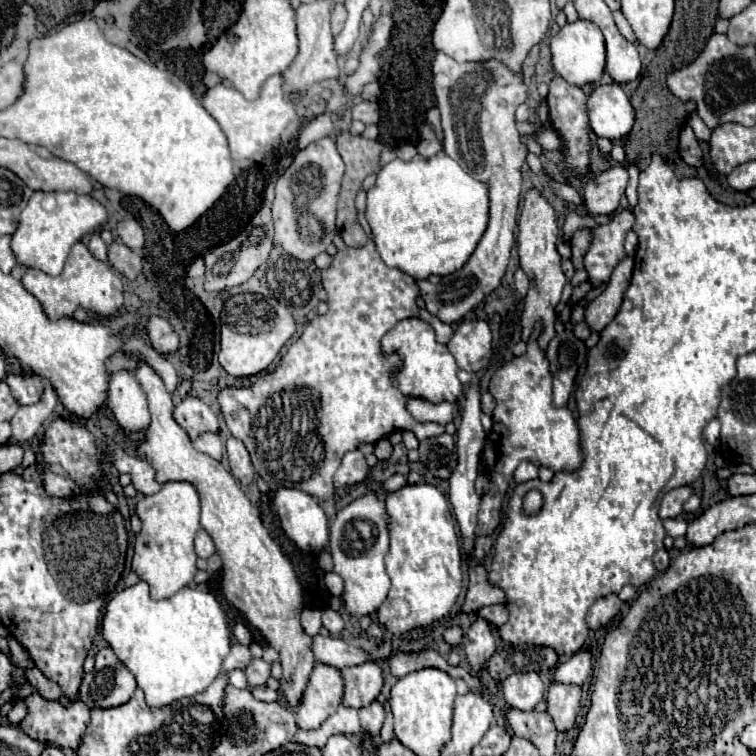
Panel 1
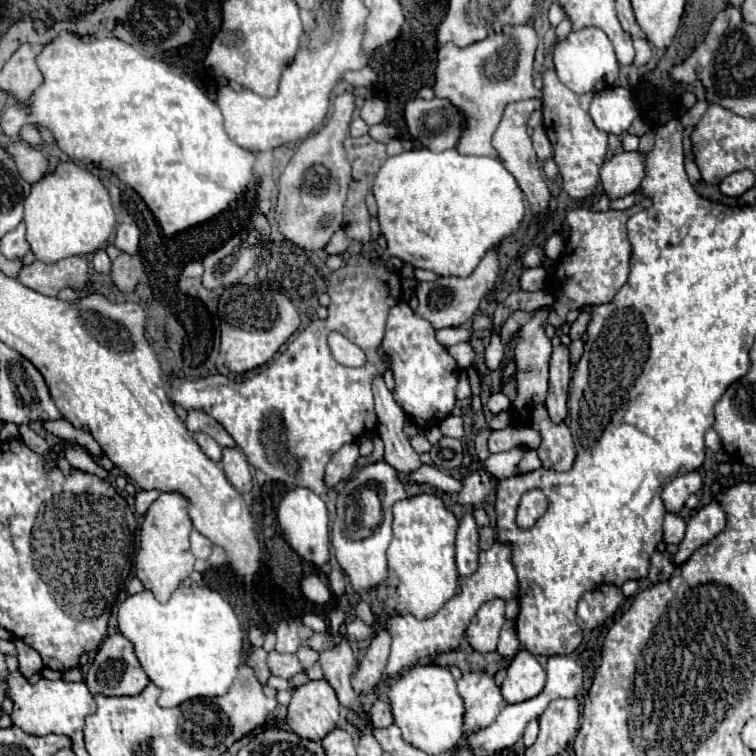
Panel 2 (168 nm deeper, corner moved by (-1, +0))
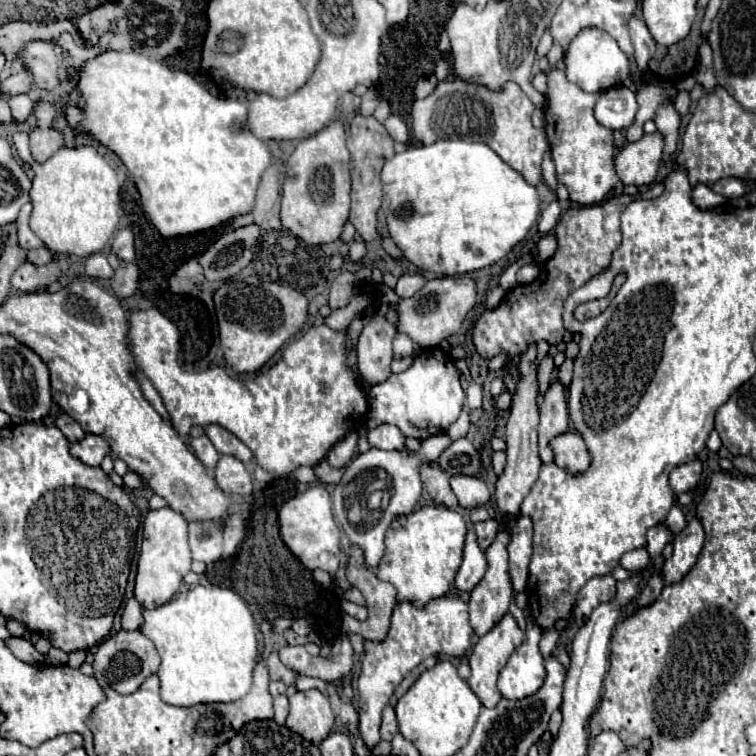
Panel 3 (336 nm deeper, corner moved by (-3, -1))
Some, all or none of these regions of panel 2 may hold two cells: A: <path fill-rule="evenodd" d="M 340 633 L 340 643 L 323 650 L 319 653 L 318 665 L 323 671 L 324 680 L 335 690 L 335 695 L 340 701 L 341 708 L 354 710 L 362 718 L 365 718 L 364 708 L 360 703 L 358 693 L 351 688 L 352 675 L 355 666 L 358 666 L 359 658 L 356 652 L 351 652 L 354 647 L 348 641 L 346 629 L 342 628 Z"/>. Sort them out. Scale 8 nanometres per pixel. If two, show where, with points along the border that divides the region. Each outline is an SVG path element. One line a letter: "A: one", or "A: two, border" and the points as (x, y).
A: one

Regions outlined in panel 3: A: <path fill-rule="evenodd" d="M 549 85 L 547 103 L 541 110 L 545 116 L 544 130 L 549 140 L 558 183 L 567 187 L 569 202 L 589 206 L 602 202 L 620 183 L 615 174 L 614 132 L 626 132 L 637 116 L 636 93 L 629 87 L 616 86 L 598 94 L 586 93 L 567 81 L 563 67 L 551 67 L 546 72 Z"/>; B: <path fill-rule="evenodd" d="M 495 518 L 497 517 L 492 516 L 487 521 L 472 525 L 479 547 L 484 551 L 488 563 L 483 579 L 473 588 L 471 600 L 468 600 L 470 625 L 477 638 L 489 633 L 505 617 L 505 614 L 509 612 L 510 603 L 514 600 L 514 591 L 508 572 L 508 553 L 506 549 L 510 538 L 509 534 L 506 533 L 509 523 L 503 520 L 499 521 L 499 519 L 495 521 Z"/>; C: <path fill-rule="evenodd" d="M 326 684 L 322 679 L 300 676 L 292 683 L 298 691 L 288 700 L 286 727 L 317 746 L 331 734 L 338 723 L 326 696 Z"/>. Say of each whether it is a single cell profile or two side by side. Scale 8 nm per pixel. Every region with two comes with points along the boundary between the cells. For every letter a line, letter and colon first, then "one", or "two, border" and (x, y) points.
A: two, border (598, 94), (593, 108), (593, 116), (600, 124), (613, 132)
B: two, border (500, 521), (495, 538), (484, 551)
C: two, border (298, 690), (315, 688), (325, 694)

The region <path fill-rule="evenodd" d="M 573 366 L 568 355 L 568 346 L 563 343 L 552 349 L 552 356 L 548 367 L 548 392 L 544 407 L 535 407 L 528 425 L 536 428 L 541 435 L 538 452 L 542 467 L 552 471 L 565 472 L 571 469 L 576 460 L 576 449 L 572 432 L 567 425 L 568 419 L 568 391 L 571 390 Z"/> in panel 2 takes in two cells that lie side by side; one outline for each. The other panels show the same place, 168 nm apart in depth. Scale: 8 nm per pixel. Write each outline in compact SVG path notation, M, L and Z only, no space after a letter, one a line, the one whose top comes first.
M563 343L552 349L548 367L548 392L544 403L553 423L568 419L568 391L571 390L573 366L568 355L568 346Z
M535 407L527 423L541 435L538 452L542 467L552 471L565 472L576 460L576 449L572 432L564 423L553 423L544 407Z

